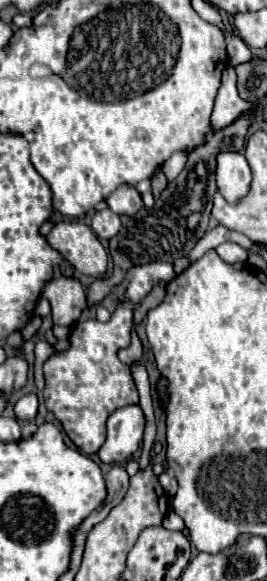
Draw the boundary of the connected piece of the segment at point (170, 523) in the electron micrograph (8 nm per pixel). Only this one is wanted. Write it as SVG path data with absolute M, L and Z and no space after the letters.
M170 511L168 515L166 515L166 519L164 519L164 523L162 523L166 529L170 529L170 531L184 531L184 521L174 513L174 511Z

